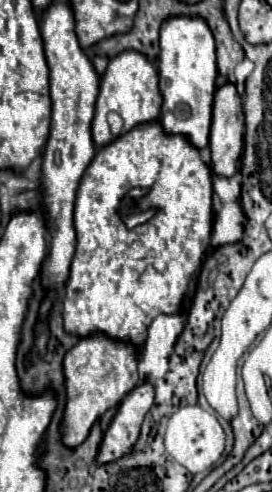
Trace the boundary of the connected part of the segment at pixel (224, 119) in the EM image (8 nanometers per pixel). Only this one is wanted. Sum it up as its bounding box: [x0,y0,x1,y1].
[210,85,244,177]

